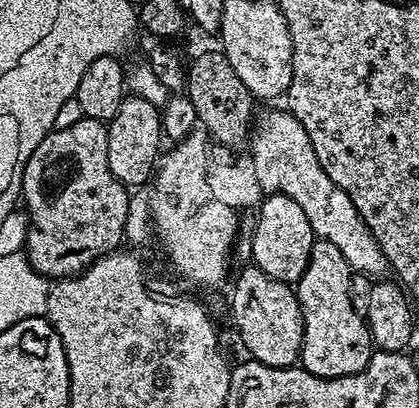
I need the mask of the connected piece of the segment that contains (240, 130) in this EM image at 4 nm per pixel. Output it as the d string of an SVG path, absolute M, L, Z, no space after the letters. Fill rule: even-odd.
M221 50L206 51L203 55L196 56L194 60L189 60L184 91L196 109L198 123L217 143L221 143L223 147L238 149L242 142L244 144L247 142L252 131L250 114L254 111L256 99L250 94L244 81L236 77L236 69L228 65L226 56Z

